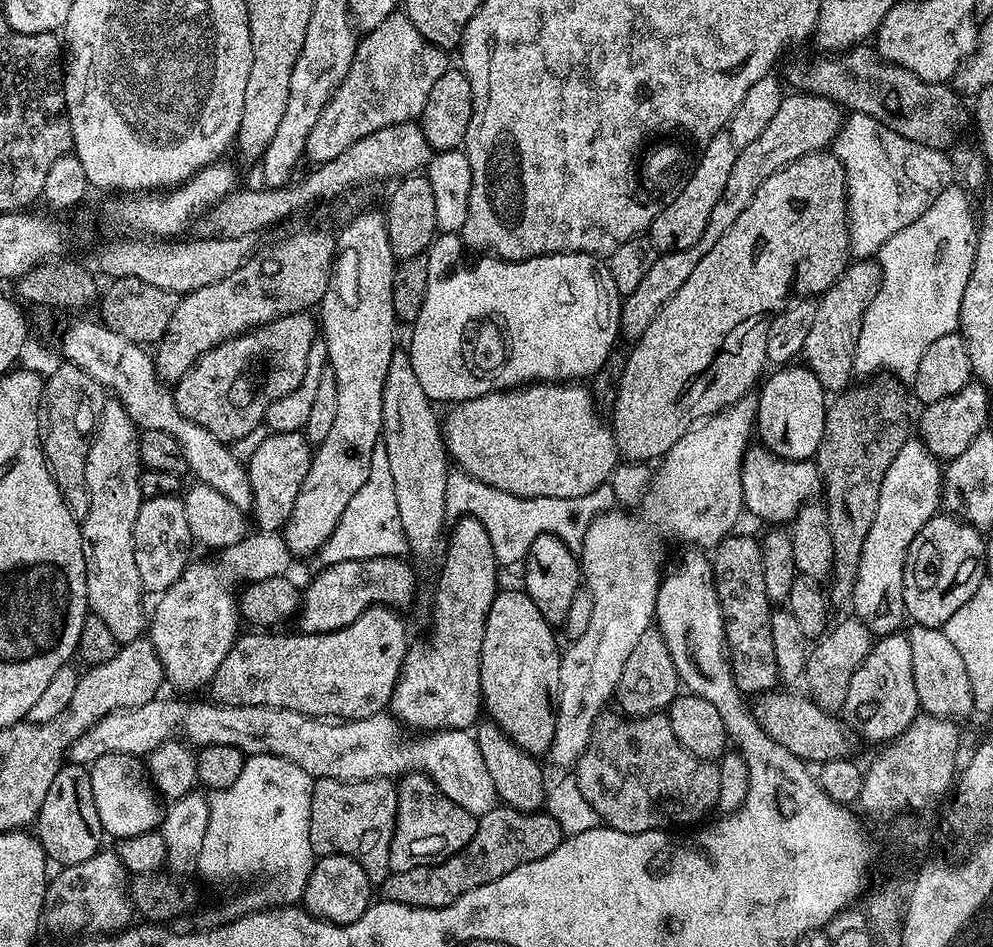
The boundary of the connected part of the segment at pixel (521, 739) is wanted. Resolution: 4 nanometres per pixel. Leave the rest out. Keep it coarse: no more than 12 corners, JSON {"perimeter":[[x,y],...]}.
{"perimeter":[[523,590],[497,591],[482,708],[522,750],[554,736],[562,655]]}

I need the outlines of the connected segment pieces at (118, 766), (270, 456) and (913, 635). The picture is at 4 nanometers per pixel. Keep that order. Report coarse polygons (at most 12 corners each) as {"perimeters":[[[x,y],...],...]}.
{"perimeters":[[[126,754],[90,765],[109,837],[159,829],[162,800]],[[274,432],[246,461],[259,531],[283,529],[314,448]],[[909,629],[914,690],[929,716],[973,715],[970,674],[941,629]]]}

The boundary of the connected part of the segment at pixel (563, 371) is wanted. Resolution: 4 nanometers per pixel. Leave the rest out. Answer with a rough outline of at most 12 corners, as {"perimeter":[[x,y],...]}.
{"perimeter":[[426,253],[429,400],[584,382],[617,347],[603,259]]}

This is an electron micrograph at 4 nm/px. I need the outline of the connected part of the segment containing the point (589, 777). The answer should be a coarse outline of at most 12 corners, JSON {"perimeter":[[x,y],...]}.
{"perimeter":[[604,710],[574,765],[626,834],[699,825],[719,770],[663,711]]}

